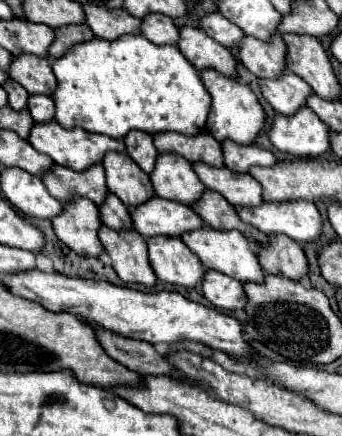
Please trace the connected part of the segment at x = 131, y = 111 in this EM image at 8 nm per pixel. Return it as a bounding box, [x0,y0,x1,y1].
[52,35,210,139]

